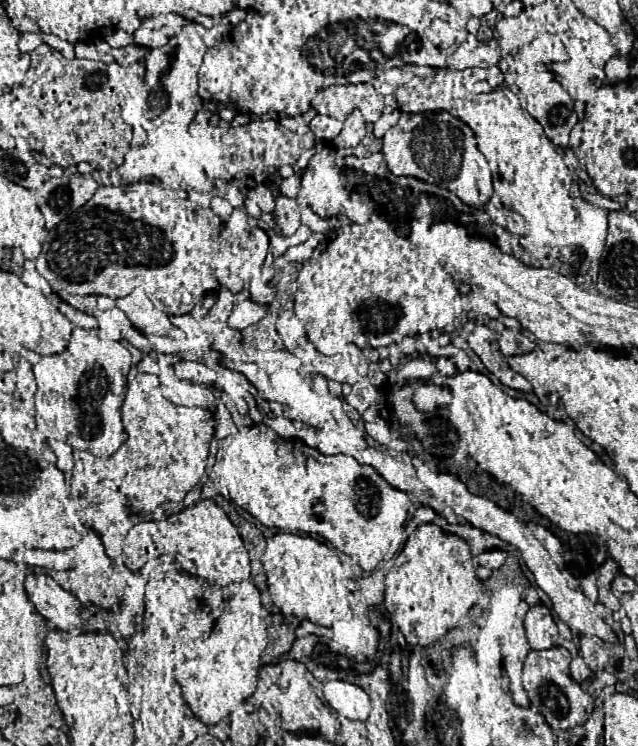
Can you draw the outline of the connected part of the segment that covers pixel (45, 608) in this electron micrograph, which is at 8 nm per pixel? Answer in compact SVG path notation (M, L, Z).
M30 574L24 582L24 588L36 612L42 614L52 628L70 630L72 626L76 626L78 616L74 598L64 592L50 576Z

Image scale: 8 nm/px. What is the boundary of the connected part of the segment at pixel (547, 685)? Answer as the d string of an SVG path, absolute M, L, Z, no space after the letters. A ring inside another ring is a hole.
M554 646L536 652L534 660L528 662L522 672L522 688L528 696L530 708L544 716L546 724L552 730L568 730L572 726L580 726L586 718L586 706L590 702L590 694L570 678L568 664L570 664L568 650L562 646Z

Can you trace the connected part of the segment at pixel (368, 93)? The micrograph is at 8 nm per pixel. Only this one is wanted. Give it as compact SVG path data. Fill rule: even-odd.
M358 84L356 96L354 96L356 110L362 114L362 118L370 124L374 124L384 110L384 100L376 94L376 90L370 84Z

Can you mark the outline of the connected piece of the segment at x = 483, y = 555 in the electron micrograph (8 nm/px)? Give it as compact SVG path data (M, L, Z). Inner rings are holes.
M504 550L480 552L480 554L476 554L474 560L476 560L478 566L484 566L484 568L488 568L488 570L496 570L496 568L500 568L500 566L508 560L508 552L504 552Z

